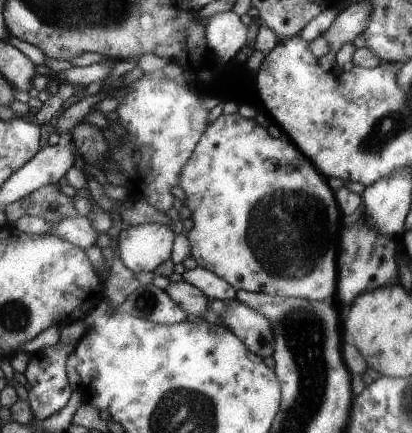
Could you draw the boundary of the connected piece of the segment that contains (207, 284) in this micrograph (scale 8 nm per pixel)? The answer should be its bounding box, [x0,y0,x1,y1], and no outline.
[182,265,237,301]

